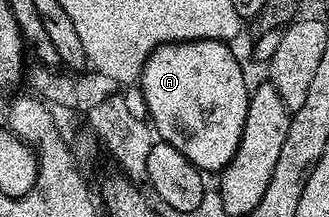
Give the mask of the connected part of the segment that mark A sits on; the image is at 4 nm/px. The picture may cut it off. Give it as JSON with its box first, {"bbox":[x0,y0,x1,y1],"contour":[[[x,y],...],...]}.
{"bbox":[138,40,250,174],"contour":[[[181,40],[179,44],[163,44],[155,48],[144,64],[138,87],[145,96],[147,119],[155,135],[163,143],[174,146],[190,162],[205,174],[223,173],[236,159],[236,151],[242,142],[242,130],[246,126],[246,114],[250,103],[250,84],[244,81],[244,72],[223,40]]]}

